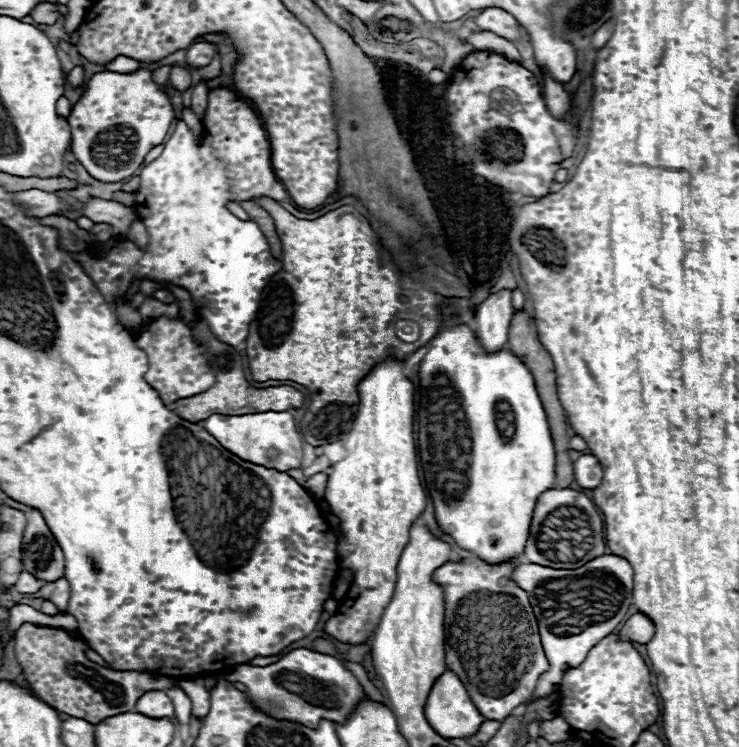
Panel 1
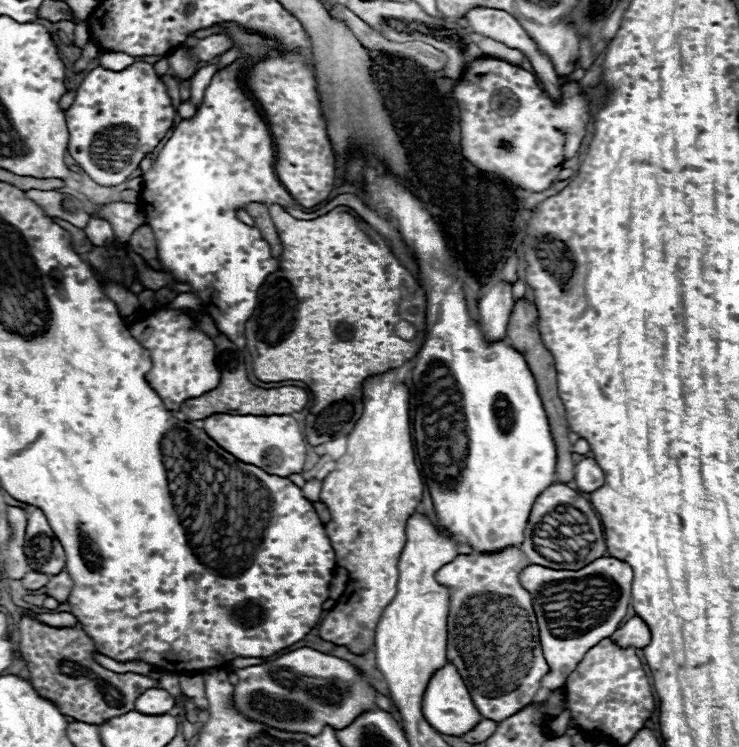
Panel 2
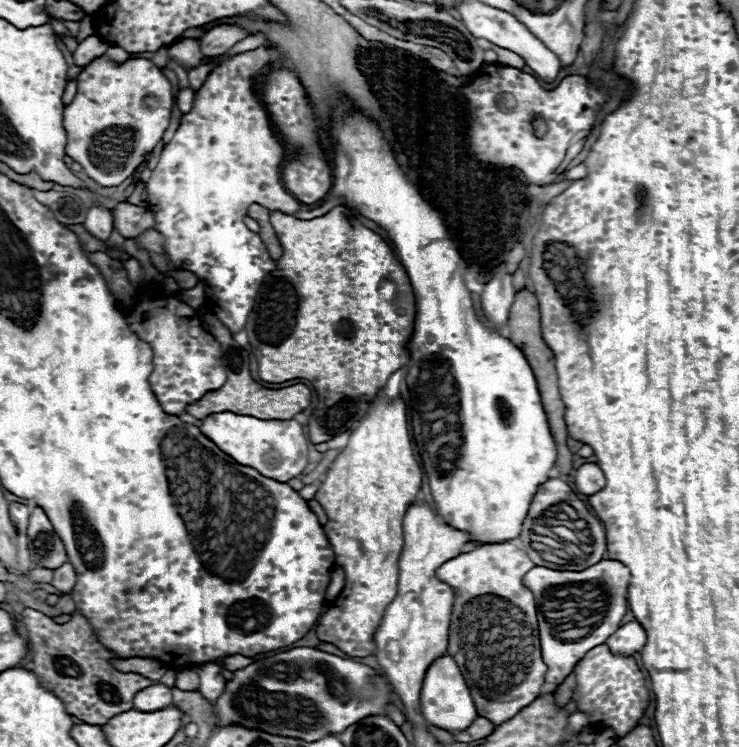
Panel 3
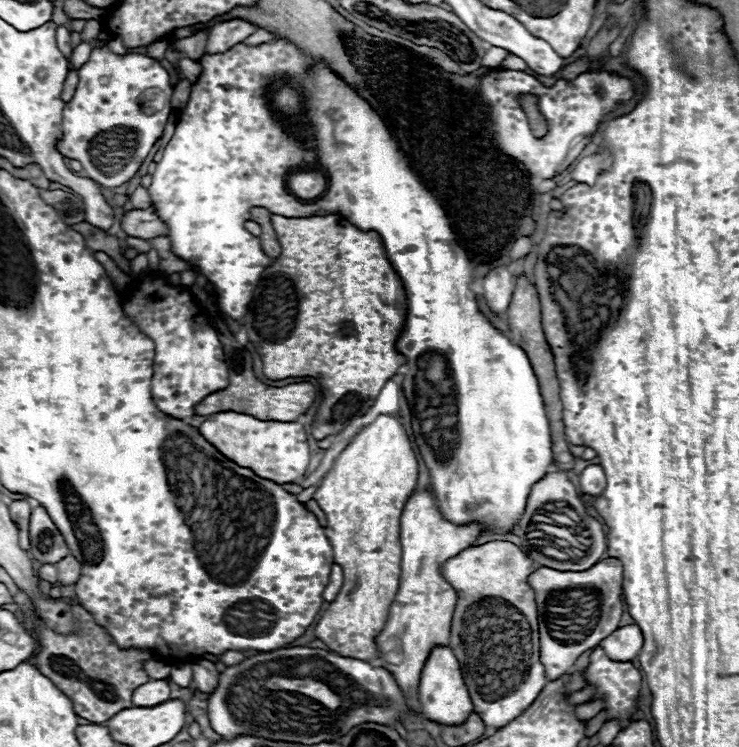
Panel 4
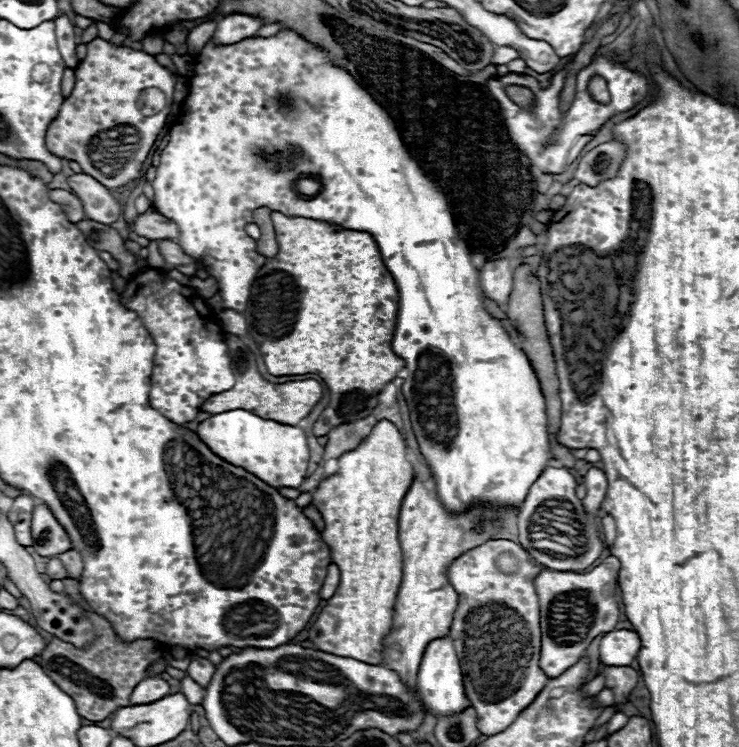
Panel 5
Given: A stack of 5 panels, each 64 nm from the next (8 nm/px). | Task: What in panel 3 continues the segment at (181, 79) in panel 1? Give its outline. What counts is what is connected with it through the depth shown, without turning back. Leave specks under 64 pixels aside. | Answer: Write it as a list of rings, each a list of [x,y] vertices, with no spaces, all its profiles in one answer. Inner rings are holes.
[[[182,38],[182,40],[174,42],[172,46],[168,46],[168,56],[172,60],[176,60],[184,70],[196,68],[204,60],[204,56],[200,54],[198,40],[192,40],[192,38]]]

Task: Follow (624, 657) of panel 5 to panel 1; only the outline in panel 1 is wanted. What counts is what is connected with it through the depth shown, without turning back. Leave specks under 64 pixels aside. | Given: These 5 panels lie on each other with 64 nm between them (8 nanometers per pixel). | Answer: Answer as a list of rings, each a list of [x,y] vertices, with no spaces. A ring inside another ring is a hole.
[[[636,612],[636,614],[632,614],[632,616],[626,620],[624,628],[622,628],[618,634],[620,634],[620,638],[624,638],[624,640],[646,644],[646,642],[650,642],[652,636],[654,636],[654,624],[652,624],[652,620],[650,620],[646,614]]]

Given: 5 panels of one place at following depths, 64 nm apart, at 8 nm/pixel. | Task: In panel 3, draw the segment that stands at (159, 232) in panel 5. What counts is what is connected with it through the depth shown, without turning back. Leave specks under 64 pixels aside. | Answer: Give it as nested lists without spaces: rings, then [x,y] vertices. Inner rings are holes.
[[[120,202],[110,212],[114,216],[114,228],[124,238],[134,238],[134,236],[142,234],[144,230],[154,228],[154,218],[152,218],[152,212],[148,208]]]

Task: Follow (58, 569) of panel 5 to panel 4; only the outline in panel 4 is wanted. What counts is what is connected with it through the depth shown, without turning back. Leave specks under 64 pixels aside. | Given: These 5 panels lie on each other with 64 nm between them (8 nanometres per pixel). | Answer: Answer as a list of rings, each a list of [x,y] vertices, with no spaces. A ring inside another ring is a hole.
[[[44,564],[44,566],[40,566],[40,568],[36,570],[36,576],[38,576],[40,580],[46,580],[46,582],[54,584],[54,582],[56,582],[56,566]]]

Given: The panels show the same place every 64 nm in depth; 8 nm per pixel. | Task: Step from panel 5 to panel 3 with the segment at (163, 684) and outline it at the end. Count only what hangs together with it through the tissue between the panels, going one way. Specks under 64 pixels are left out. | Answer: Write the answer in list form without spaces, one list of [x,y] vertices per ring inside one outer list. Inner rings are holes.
[[[152,684],[134,696],[134,708],[140,712],[156,712],[172,704],[172,690],[162,684]]]

